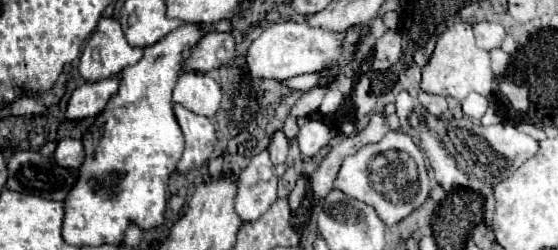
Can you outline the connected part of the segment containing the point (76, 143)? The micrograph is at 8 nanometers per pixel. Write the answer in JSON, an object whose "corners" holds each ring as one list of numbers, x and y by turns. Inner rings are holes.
{"corners":[[63,138,63,140,59,140,53,158,55,158,55,162,57,162,59,166,77,170,77,168,81,166,81,162,85,160,85,146,83,146,81,140]]}

